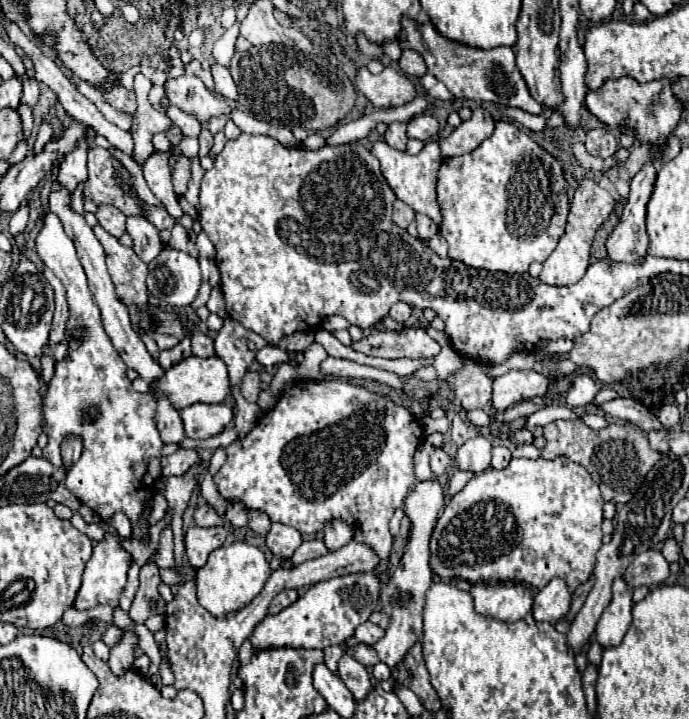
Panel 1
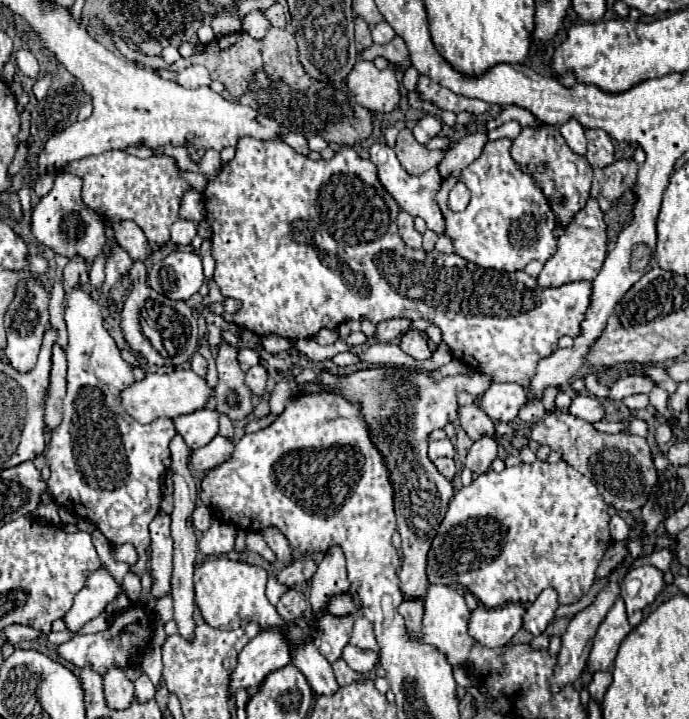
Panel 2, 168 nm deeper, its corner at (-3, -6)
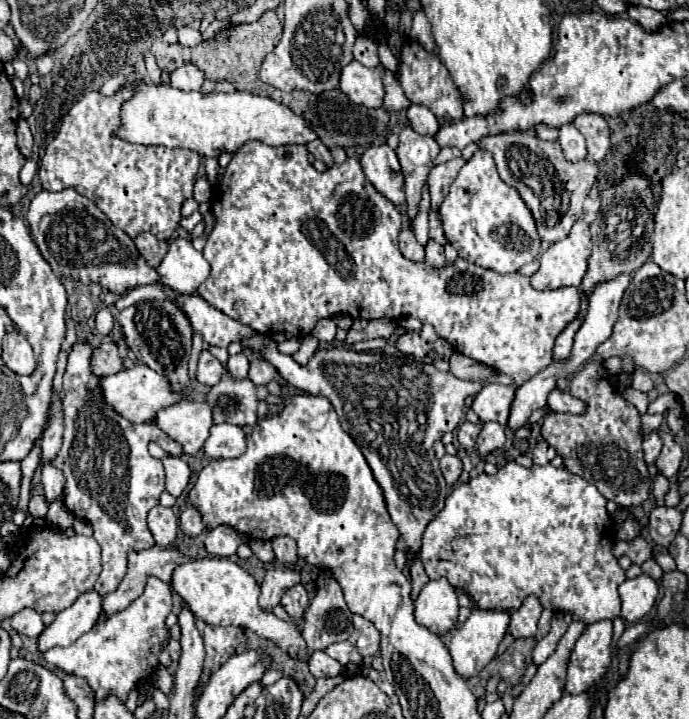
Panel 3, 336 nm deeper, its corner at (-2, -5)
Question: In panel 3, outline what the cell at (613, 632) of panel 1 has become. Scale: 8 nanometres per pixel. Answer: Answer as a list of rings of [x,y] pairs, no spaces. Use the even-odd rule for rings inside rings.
[[[596,621],[586,627],[568,661],[566,693],[580,695],[604,679],[612,661],[612,621]]]

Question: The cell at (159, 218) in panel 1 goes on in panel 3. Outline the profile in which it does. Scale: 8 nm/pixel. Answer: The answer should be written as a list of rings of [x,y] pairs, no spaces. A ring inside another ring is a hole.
[[[130,87],[120,89],[112,97],[102,97],[98,91],[84,95],[64,117],[60,133],[56,139],[46,147],[44,157],[40,159],[38,177],[42,189],[46,191],[60,191],[66,187],[76,187],[76,191],[98,205],[98,209],[112,221],[112,225],[126,231],[130,237],[136,237],[140,231],[150,231],[160,241],[170,241],[174,231],[178,229],[180,221],[180,207],[182,203],[192,197],[194,181],[200,169],[200,155],[192,153],[190,149],[168,149],[168,147],[146,147],[146,145],[132,145],[112,137],[112,129],[120,123],[118,111],[120,105],[132,95]]]

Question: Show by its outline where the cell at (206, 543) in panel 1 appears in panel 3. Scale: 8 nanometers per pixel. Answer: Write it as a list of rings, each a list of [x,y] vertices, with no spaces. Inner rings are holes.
[[[220,525],[220,527],[214,527],[206,533],[206,539],[204,539],[204,545],[206,545],[206,551],[210,555],[216,555],[216,557],[230,557],[236,553],[238,545],[240,545],[242,537],[238,531],[234,531],[232,527],[228,525]]]

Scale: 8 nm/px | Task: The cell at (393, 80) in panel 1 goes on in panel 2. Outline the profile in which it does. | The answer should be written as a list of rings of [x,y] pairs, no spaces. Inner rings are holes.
[[[359,60],[347,76],[347,86],[353,90],[357,104],[371,112],[393,112],[399,106],[399,82],[397,68],[389,64],[385,70],[377,70],[373,62]]]

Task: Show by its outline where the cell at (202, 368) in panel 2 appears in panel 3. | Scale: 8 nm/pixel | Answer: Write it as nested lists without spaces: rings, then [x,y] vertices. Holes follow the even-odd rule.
[[[202,351],[200,353],[200,361],[198,361],[198,371],[196,371],[196,379],[198,383],[204,383],[204,385],[216,385],[220,381],[220,375],[222,375],[224,367],[222,363],[210,355],[210,351]]]

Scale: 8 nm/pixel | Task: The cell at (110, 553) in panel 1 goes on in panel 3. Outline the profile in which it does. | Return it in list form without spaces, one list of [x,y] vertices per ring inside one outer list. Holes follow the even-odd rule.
[[[98,591],[82,593],[68,609],[60,611],[52,625],[38,637],[38,649],[48,651],[50,647],[68,647],[80,635],[88,633],[102,615],[102,595]]]

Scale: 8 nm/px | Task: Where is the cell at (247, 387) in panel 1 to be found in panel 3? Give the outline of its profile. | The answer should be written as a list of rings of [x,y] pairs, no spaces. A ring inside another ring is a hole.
[[[254,357],[254,359],[250,361],[248,379],[250,379],[254,385],[268,385],[268,383],[274,379],[274,367],[272,367],[266,359]]]

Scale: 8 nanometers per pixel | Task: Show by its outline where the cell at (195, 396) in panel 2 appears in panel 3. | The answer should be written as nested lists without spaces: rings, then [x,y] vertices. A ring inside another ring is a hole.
[[[144,363],[130,367],[130,369],[122,369],[116,375],[102,377],[100,385],[102,385],[106,401],[116,409],[116,413],[120,413],[122,417],[126,417],[132,423],[148,423],[156,417],[156,413],[160,409],[164,409],[168,405],[176,405],[186,399],[184,393],[178,393],[170,387],[170,381],[164,375],[156,373],[154,369],[150,369]]]

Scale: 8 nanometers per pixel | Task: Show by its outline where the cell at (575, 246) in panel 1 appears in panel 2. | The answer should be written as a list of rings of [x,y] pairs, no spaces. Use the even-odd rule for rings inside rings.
[[[589,198],[585,208],[575,216],[573,224],[563,230],[557,238],[557,252],[545,262],[541,274],[537,276],[537,284],[543,288],[563,286],[577,280],[595,280],[607,256],[607,226],[603,222],[603,212],[595,198]]]

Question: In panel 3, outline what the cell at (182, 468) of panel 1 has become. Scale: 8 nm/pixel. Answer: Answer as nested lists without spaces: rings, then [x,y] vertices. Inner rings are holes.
[[[214,425],[210,437],[204,443],[204,455],[208,459],[240,457],[246,451],[246,435],[238,425]]]

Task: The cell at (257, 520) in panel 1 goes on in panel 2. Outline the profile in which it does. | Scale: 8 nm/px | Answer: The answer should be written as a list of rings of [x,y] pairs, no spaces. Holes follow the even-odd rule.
[[[265,528],[261,534],[263,534],[265,542],[269,544],[269,548],[275,552],[277,560],[283,564],[289,564],[291,562],[291,546],[289,546],[287,538],[277,528]]]

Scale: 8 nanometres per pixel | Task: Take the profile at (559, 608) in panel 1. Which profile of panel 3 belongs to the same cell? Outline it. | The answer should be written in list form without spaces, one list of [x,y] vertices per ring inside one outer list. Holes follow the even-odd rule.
[[[530,595],[522,607],[518,611],[512,613],[512,619],[510,619],[510,625],[508,625],[508,631],[520,639],[520,637],[532,637],[536,635],[536,625],[538,625],[538,619],[542,615],[542,603],[538,597]]]

